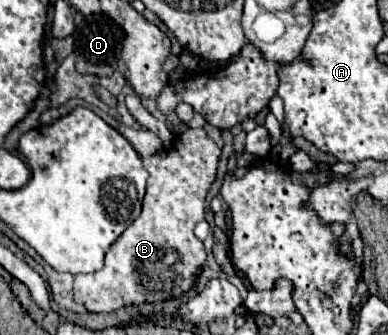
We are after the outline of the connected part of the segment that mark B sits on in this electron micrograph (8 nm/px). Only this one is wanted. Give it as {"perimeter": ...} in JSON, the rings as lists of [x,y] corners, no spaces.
{"perimeter":[[[189,128],[175,140],[173,148],[161,150],[149,158],[143,158],[143,166],[149,172],[143,210],[139,218],[113,242],[113,246],[105,254],[103,270],[75,276],[73,298],[77,304],[85,306],[87,312],[113,312],[123,306],[169,300],[169,298],[181,296],[193,286],[197,274],[205,264],[205,248],[203,248],[203,242],[195,238],[193,228],[205,216],[205,196],[209,192],[209,186],[215,180],[219,154],[221,154],[221,148],[213,142],[213,138],[205,132],[205,128]]]}

